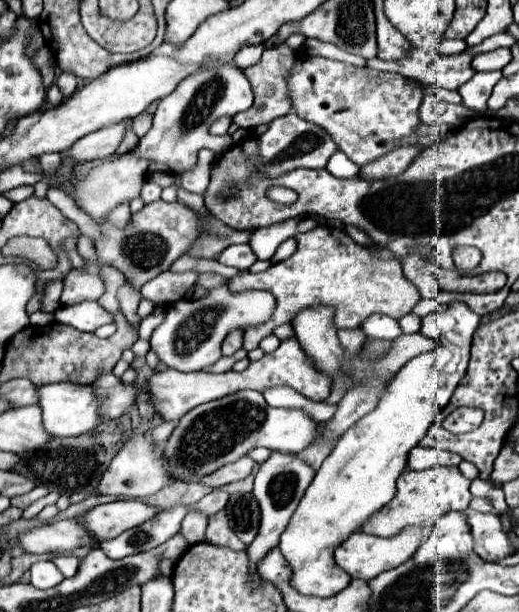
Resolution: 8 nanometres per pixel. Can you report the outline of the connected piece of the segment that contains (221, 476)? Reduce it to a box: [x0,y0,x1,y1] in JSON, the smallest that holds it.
[201,456,255,486]

